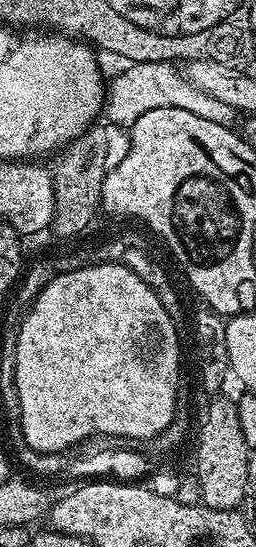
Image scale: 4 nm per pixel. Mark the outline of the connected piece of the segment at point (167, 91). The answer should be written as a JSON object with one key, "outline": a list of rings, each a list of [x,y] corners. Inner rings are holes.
{"outline":[[[169,60],[160,62],[144,62],[143,64],[131,63],[115,78],[109,81],[108,93],[104,105],[104,116],[109,123],[119,126],[129,126],[136,122],[136,118],[148,114],[148,110],[161,108],[179,108],[197,114],[199,118],[208,118],[208,122],[233,125],[236,118],[235,108],[220,102],[204,90],[197,88],[186,77],[185,71],[180,70],[177,63]]]}

